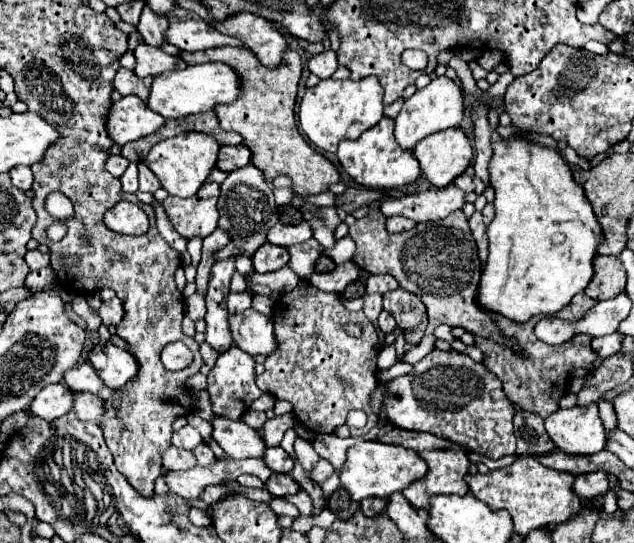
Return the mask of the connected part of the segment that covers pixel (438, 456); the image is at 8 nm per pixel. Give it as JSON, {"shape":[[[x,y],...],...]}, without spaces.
{"shape":[[[444,449],[420,455],[428,463],[426,477],[402,489],[402,495],[416,509],[430,509],[430,497],[434,495],[444,495],[444,493],[466,495],[470,491],[464,481],[470,461],[462,449]]]}

